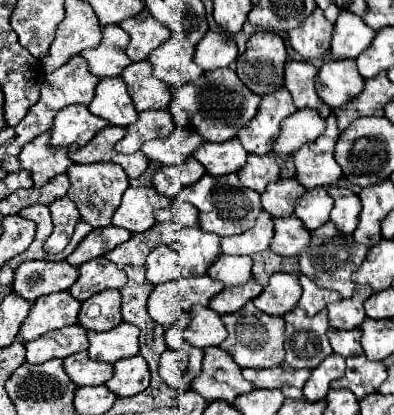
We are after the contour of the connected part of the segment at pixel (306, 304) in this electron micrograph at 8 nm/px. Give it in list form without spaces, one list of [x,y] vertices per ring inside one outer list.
[[[300,276],[300,284],[302,284],[302,298],[300,298],[300,308],[304,308],[308,312],[308,316],[318,314],[320,310],[324,310],[328,304],[338,302],[340,294],[336,292],[328,292],[324,288],[318,288],[316,284],[312,284],[312,280],[308,280],[306,276]]]

